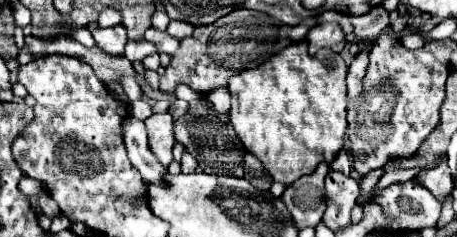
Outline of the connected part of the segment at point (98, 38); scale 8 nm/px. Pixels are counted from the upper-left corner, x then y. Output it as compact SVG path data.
M116 25L116 27L108 27L108 29L94 29L92 37L96 41L96 45L110 53L110 55L122 55L124 45L126 45L126 29Z

